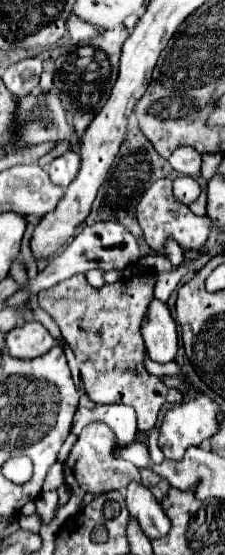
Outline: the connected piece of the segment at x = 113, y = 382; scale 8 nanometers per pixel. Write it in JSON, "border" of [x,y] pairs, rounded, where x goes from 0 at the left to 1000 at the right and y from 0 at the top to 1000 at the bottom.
{"border":[[[644,488],[627,499],[529,503],[520,510],[422,521],[396,514],[378,492],[360,492],[164,532],[173,550],[236,571],[280,611],[324,629],[396,719],[440,730],[538,726],[591,733],[627,777],[680,773],[698,744],[733,726],[778,730],[813,723],[796,701],[733,697],[716,679],[689,679],[644,665],[653,632],[618,589],[680,542],[680,495],[689,492]]]}

